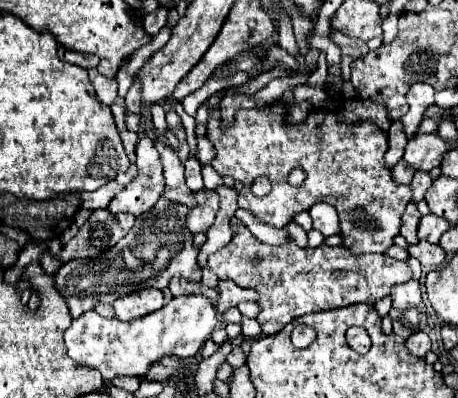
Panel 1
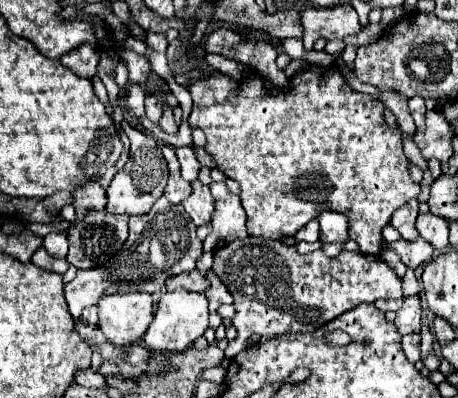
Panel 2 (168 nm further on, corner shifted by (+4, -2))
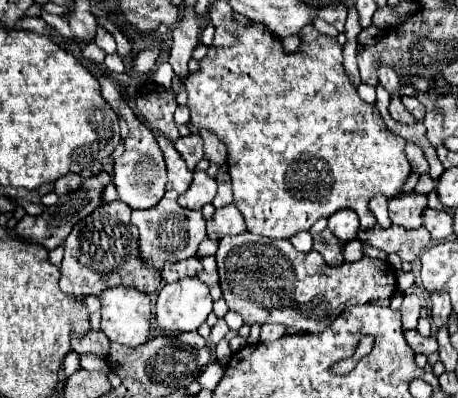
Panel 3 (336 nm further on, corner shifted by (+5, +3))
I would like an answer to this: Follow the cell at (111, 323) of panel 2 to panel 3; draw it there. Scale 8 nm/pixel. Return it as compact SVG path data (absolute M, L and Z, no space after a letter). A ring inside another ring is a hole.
M113 287L99 295L101 307L101 331L109 341L117 341L127 347L139 347L147 343L151 329L151 301L149 295L131 287Z

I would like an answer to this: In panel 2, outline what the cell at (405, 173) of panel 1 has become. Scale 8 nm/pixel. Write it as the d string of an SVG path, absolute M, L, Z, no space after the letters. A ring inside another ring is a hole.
M406 138L406 140L402 140L402 142L404 142L404 154L406 154L406 158L408 158L412 164L416 164L418 168L426 170L426 168L428 168L428 162L422 158L422 154L420 154L418 146L412 142L412 138Z

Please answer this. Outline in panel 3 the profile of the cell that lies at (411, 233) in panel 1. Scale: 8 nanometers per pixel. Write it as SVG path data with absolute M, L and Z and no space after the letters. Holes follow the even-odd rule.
M401 193L389 201L389 217L407 229L419 229L423 223L423 211L427 209L427 195Z

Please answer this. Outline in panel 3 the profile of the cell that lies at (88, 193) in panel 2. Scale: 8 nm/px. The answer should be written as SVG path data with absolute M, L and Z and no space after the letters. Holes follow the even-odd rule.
M67 173L63 177L59 177L53 185L55 185L55 193L57 195L65 195L65 193L71 193L73 189L79 189L81 187L81 181L83 177L77 175L77 173Z

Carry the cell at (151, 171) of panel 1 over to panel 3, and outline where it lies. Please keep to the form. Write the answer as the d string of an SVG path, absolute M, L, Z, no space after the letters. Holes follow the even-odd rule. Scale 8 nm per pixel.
M93 71L93 75L99 79L101 83L101 95L103 99L127 121L129 125L129 135L127 139L123 139L125 145L125 153L115 161L115 171L113 171L113 181L119 193L119 199L123 203L127 203L131 209L149 209L153 205L159 203L159 199L165 195L165 183L167 183L167 171L165 171L165 161L163 161L163 153L153 137L153 133L147 129L147 125L143 125L135 113L129 109L127 101L121 95L121 87L117 87L115 81L109 81L103 73Z

